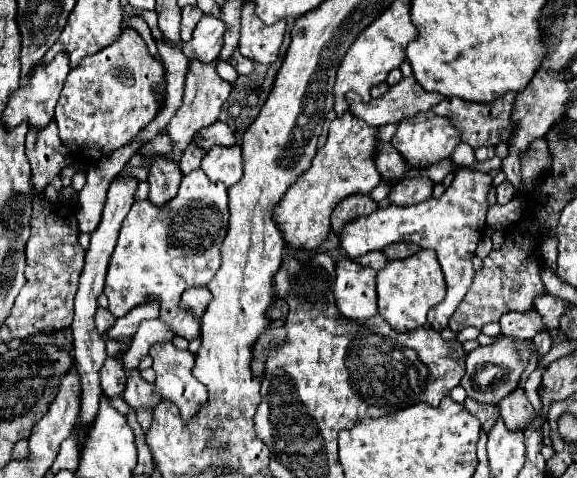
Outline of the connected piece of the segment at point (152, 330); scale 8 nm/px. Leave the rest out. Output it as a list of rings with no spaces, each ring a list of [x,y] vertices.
[[[156,318],[156,320],[144,320],[140,324],[136,336],[132,338],[130,350],[122,356],[126,376],[130,376],[134,370],[138,370],[140,360],[148,354],[148,350],[150,350],[152,344],[166,342],[166,340],[172,340],[172,338],[174,338],[172,328],[164,326],[164,322],[160,318]]]

